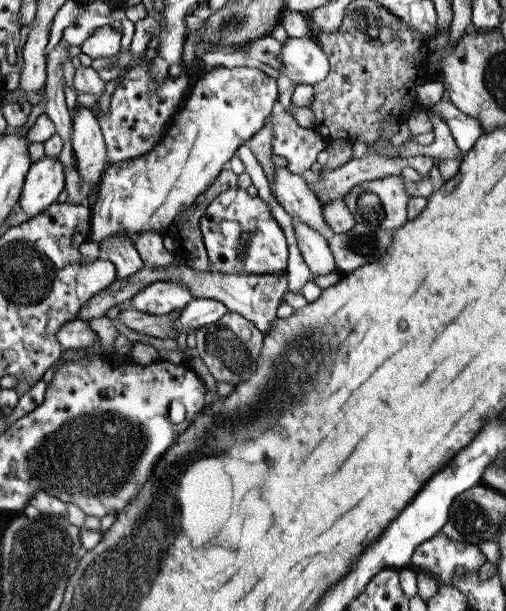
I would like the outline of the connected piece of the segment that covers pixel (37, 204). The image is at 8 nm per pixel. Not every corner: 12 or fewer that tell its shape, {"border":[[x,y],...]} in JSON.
{"border":[[58,157],[37,160],[19,206],[30,218],[56,203],[66,186]]}

